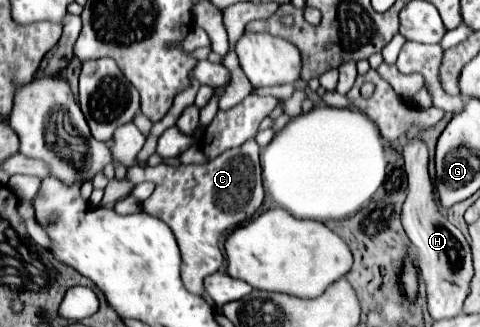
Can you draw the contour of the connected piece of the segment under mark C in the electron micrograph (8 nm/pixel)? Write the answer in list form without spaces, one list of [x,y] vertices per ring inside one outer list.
[[[248,139],[244,145],[224,151],[204,165],[162,163],[156,167],[134,165],[128,169],[126,177],[130,181],[152,181],[156,185],[154,193],[142,203],[142,207],[146,213],[168,223],[170,229],[176,233],[182,251],[182,281],[190,293],[202,295],[202,279],[222,267],[224,257],[218,247],[220,235],[248,221],[264,201],[258,151],[258,143],[254,139]]]

